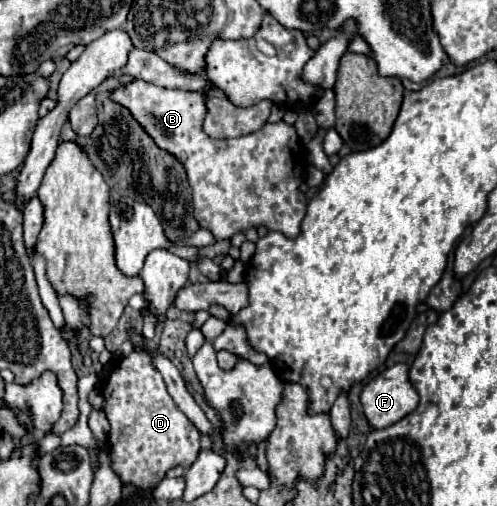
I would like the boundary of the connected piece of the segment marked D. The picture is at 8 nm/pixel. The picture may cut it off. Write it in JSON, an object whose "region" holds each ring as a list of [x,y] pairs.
{"region":[[[132,352],[128,358],[124,358],[118,364],[118,368],[110,374],[110,378],[102,390],[102,398],[104,398],[102,410],[110,422],[110,434],[108,434],[110,462],[112,462],[114,472],[118,472],[118,478],[122,480],[122,484],[134,484],[142,490],[154,490],[170,468],[176,468],[176,466],[188,468],[198,458],[200,432],[178,410],[178,406],[166,392],[166,384],[160,376],[160,372],[152,366],[150,356],[146,352]]]}

